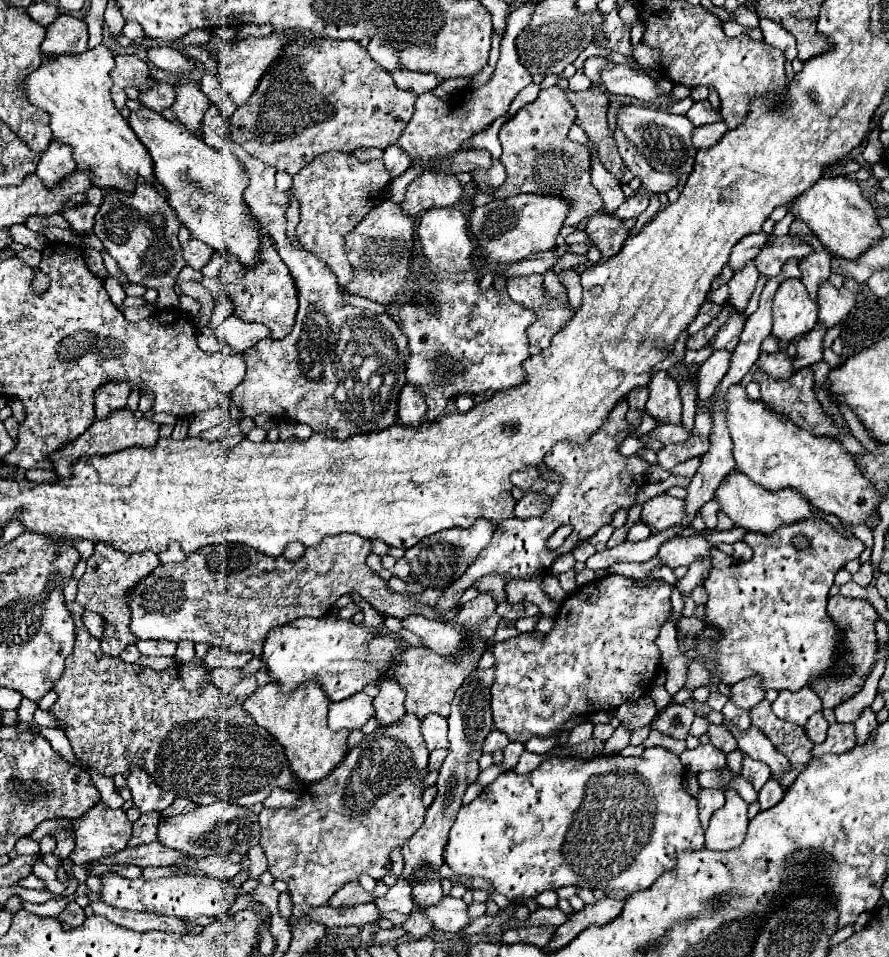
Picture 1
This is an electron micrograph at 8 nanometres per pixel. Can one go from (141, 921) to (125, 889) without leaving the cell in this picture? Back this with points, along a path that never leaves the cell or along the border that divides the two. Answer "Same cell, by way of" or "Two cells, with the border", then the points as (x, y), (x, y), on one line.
Two cells, with the border (101, 900), (105, 904), (109, 904), (109, 906), (125, 910), (158, 912), (183, 920)

